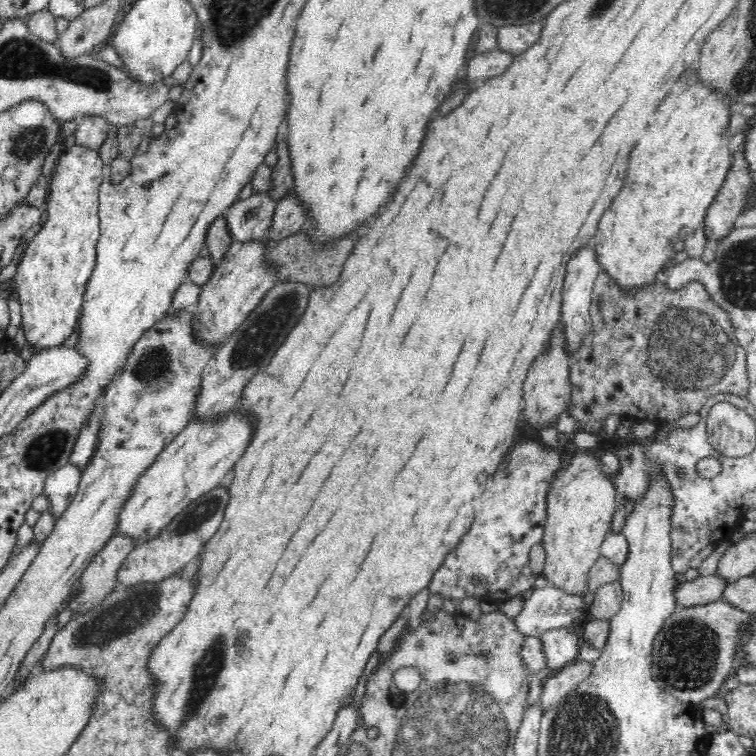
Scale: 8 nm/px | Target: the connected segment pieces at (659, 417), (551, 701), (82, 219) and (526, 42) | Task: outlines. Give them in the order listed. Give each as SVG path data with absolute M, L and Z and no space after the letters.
M602 271L595 281L593 294L591 295L590 332L581 342L581 347L575 353L569 355L570 359L568 360L572 396L567 409L576 418L576 426L578 426L576 430L599 434L604 430L602 426L604 426L604 418L608 414L630 414L628 418L630 421L644 420L655 423L665 421L670 424L678 424L678 420L682 420L682 416L692 414L692 412L699 412L705 402L710 400L710 396L716 396L718 393L730 393L730 395L746 397L749 389L746 355L734 331L736 331L736 328L730 322L730 316L714 302L713 297L710 296L702 283L691 281L680 288L672 289L666 284L656 281L649 284L648 287L642 287L637 294L628 295L619 290L618 283L615 283L610 276L607 276L606 271Z
M577 660L564 668L554 671L544 679L543 690L540 696L540 707L546 712L550 707L558 706L566 694L590 676L591 664L587 661Z
M78 145L63 148L50 177L48 217L27 244L16 276L25 338L36 350L57 347L72 336L78 326L86 283L94 274L99 239L98 188L107 178L99 149Z
M541 21L539 23L500 27L497 48L511 55L518 55L536 44L542 30L543 24Z

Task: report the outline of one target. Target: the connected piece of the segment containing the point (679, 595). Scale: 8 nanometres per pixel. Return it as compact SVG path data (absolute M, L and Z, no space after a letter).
M718 574L699 576L691 581L679 582L676 592L676 606L690 608L696 605L722 601L722 592L730 582Z

